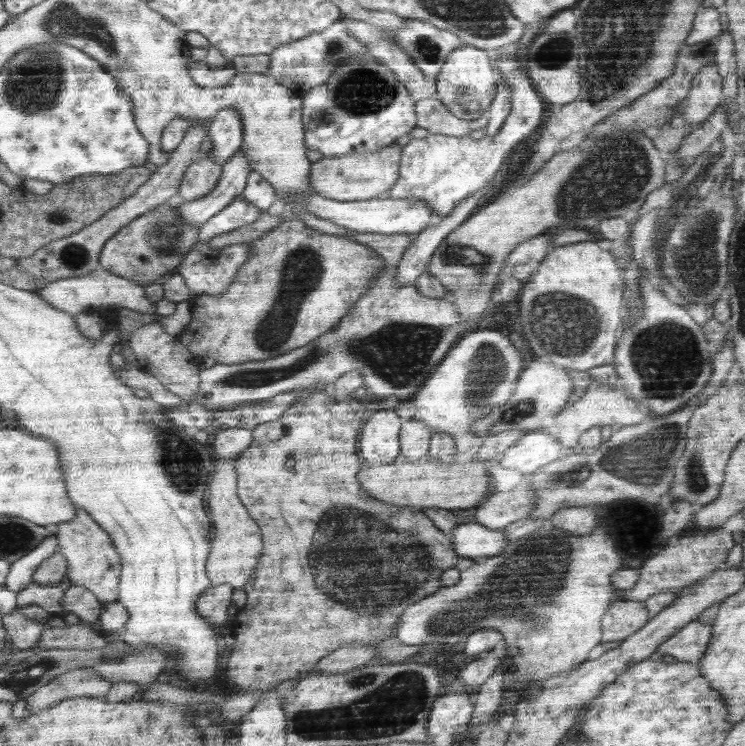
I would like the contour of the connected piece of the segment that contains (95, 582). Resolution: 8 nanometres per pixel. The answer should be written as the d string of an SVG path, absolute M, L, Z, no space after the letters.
M86 509L78 512L78 518L59 526L57 532L59 552L68 558L69 573L67 585L86 586L104 605L110 605L119 600L122 564L114 543Z

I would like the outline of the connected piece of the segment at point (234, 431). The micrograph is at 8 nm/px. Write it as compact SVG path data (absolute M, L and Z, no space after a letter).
M220 428L212 432L211 439L214 440L214 450L218 453L218 458L236 458L240 452L248 449L253 441L252 431L247 428Z

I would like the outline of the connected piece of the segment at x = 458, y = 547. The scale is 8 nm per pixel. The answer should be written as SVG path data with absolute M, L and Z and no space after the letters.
M474 521L469 523L462 523L456 525L451 533L451 539L453 540L454 551L458 552L459 558L477 559L488 558L496 556L498 553L502 553L505 547L510 541L505 540L502 531L489 530L486 526L478 524Z

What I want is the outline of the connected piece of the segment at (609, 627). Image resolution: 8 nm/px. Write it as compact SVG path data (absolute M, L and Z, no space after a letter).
M626 590L623 598L614 600L608 612L602 616L602 643L626 640L634 632L638 632L649 620L646 604L631 602L626 598Z

